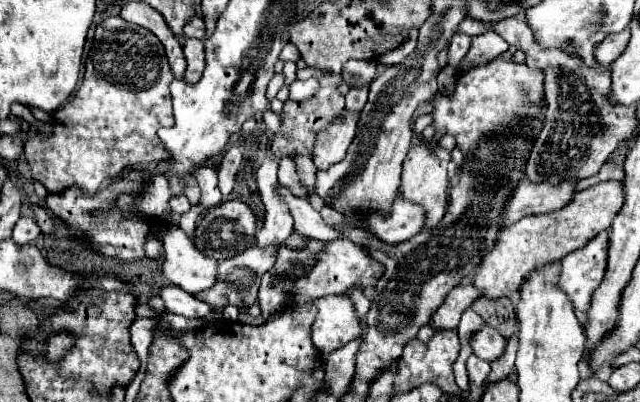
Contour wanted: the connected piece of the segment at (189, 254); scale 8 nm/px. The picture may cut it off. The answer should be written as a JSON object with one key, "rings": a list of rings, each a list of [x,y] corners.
{"rings":[[[170,229],[170,231],[162,237],[162,243],[164,243],[164,251],[166,251],[166,257],[164,257],[164,263],[162,263],[162,275],[164,275],[172,285],[182,287],[182,289],[188,291],[188,293],[204,291],[204,289],[210,289],[210,287],[214,285],[214,281],[216,281],[216,277],[218,277],[218,261],[204,257],[204,255],[194,247],[194,243],[188,239],[188,235],[186,235],[182,229]]]}

